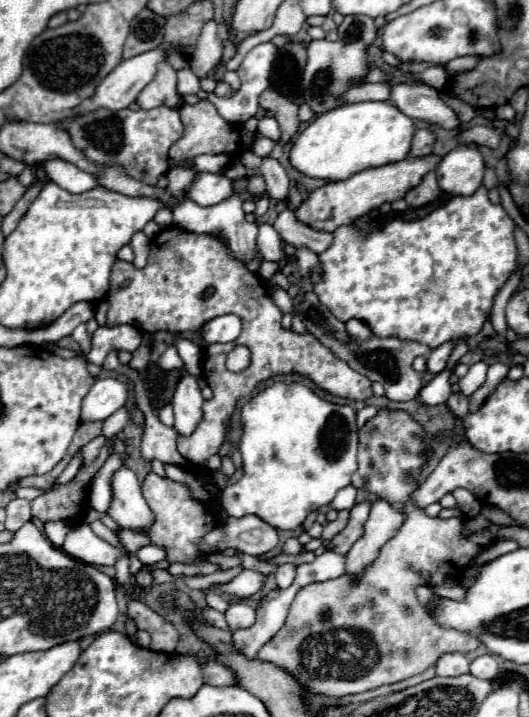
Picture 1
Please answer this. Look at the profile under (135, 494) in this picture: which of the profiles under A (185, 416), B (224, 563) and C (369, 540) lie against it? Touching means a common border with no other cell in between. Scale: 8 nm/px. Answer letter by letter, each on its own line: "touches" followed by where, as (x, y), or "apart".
A: apart
B: apart
C: apart

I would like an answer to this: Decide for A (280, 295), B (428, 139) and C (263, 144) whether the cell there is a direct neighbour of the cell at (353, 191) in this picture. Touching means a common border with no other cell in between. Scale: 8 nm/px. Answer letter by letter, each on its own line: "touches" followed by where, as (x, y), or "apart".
A: apart
B: touches (421, 155)
C: apart

